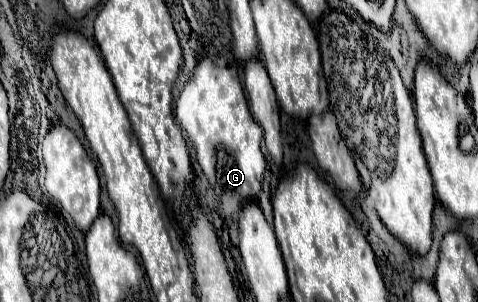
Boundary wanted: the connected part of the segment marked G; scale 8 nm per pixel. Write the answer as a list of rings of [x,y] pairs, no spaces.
[[[199,59],[193,79],[185,85],[175,101],[175,117],[195,145],[197,163],[217,193],[223,215],[237,221],[243,205],[259,197],[267,167],[267,159],[261,153],[263,131],[251,117],[237,73],[209,67],[205,59]]]

